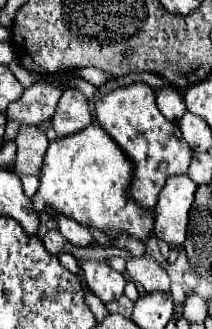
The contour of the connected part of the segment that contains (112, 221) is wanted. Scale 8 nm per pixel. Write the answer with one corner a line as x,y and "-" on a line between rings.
95,122
79,134
57,138
49,144
45,166
41,170
41,186
35,194
33,208
43,212
45,206
51,206
55,212
65,214
83,226
95,226
111,238
119,234
131,234
139,240
145,240
153,234
155,214
127,196
131,182
133,162
121,154
117,142
113,142
113,138

